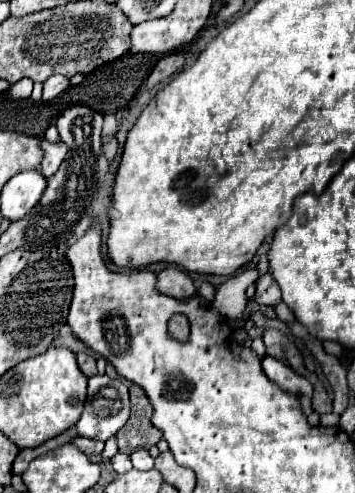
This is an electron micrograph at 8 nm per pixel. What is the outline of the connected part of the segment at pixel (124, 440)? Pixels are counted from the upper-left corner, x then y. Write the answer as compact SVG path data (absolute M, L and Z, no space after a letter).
M123 379L123 383L129 387L131 393L131 417L115 437L119 443L119 451L131 455L137 449L151 449L163 435L157 433L157 429L151 425L153 409L143 389L127 379Z

